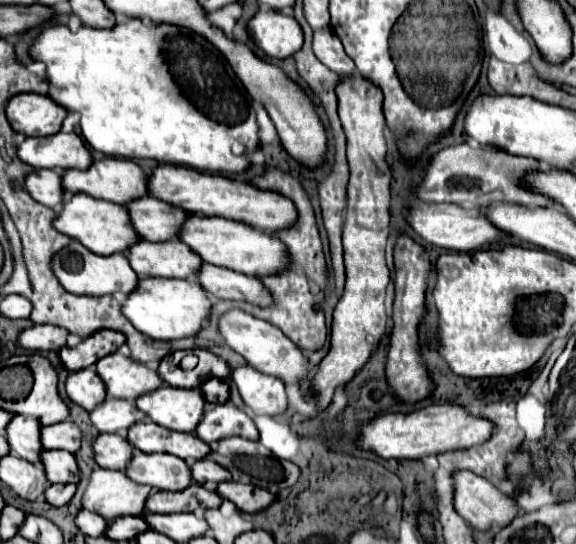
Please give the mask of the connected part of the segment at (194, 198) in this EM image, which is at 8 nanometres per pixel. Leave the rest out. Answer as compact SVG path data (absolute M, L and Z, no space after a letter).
M172 164L158 166L150 174L148 188L154 198L166 200L168 204L180 206L192 214L220 216L220 218L244 222L248 226L254 226L272 234L278 230L290 228L298 218L296 204L292 204L286 196L280 196L278 192L260 190L250 182L238 182L238 180L230 180L218 174L204 174L198 170L184 168L184 166L172 166Z

